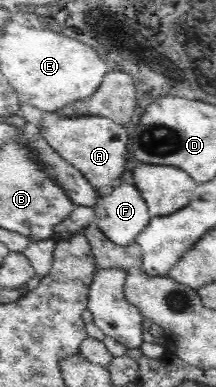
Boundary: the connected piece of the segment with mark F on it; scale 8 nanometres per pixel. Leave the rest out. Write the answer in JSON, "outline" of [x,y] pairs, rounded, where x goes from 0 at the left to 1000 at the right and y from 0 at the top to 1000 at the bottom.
{"outline":[[[560,473],[468,504],[431,535],[458,592],[556,636],[620,628],[699,566],[681,522],[620,475]]]}

